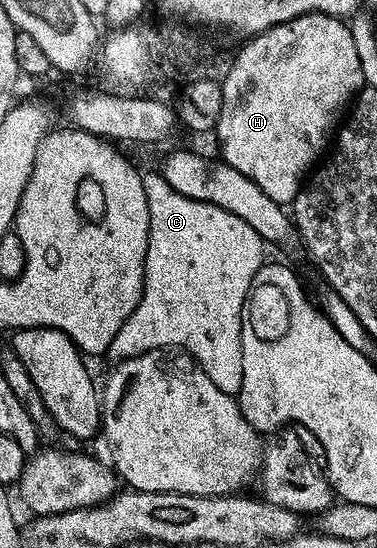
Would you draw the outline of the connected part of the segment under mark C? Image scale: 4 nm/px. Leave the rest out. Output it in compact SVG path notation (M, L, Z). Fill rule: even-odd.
M159 173L143 175L145 197L149 201L149 245L145 253L143 296L133 313L113 337L109 352L112 360L144 355L147 351L178 349L186 353L207 374L209 381L227 395L238 396L243 376L241 325L243 307L251 294L251 285L263 268L265 242L241 217L215 204L191 200L170 187Z

